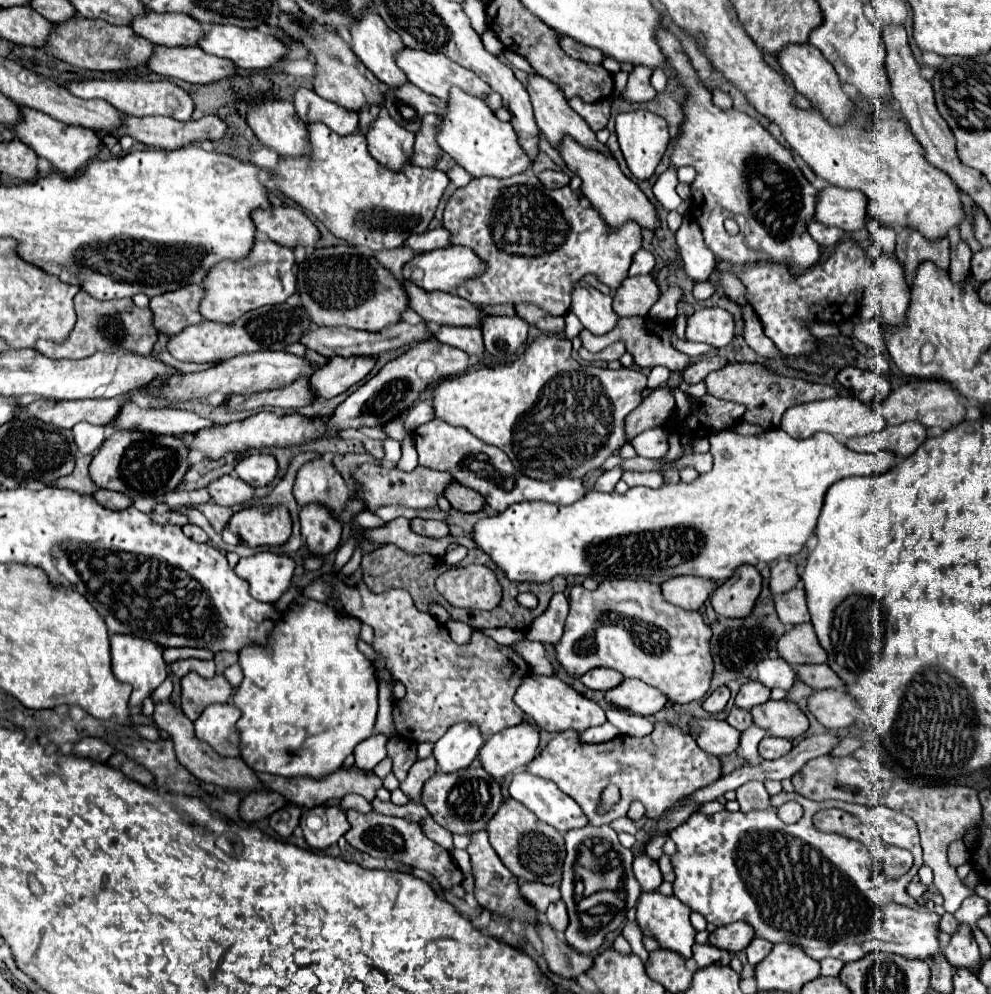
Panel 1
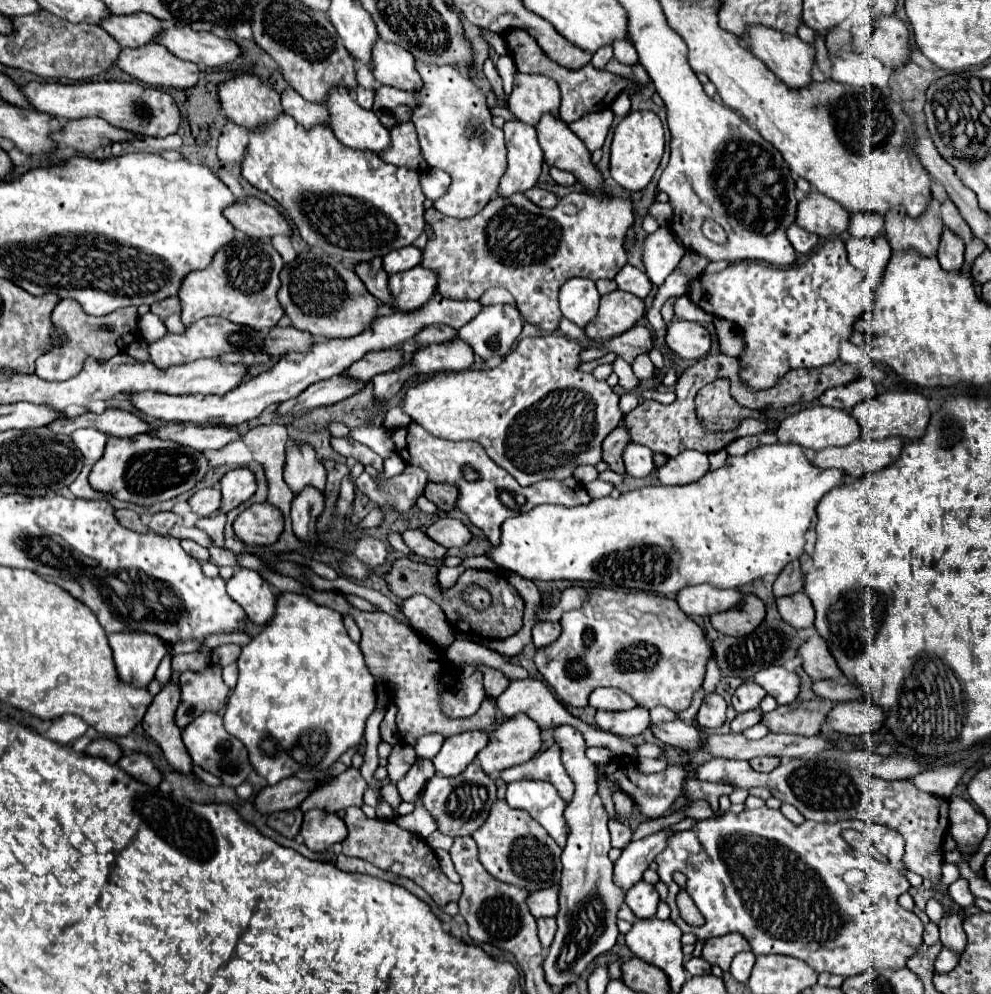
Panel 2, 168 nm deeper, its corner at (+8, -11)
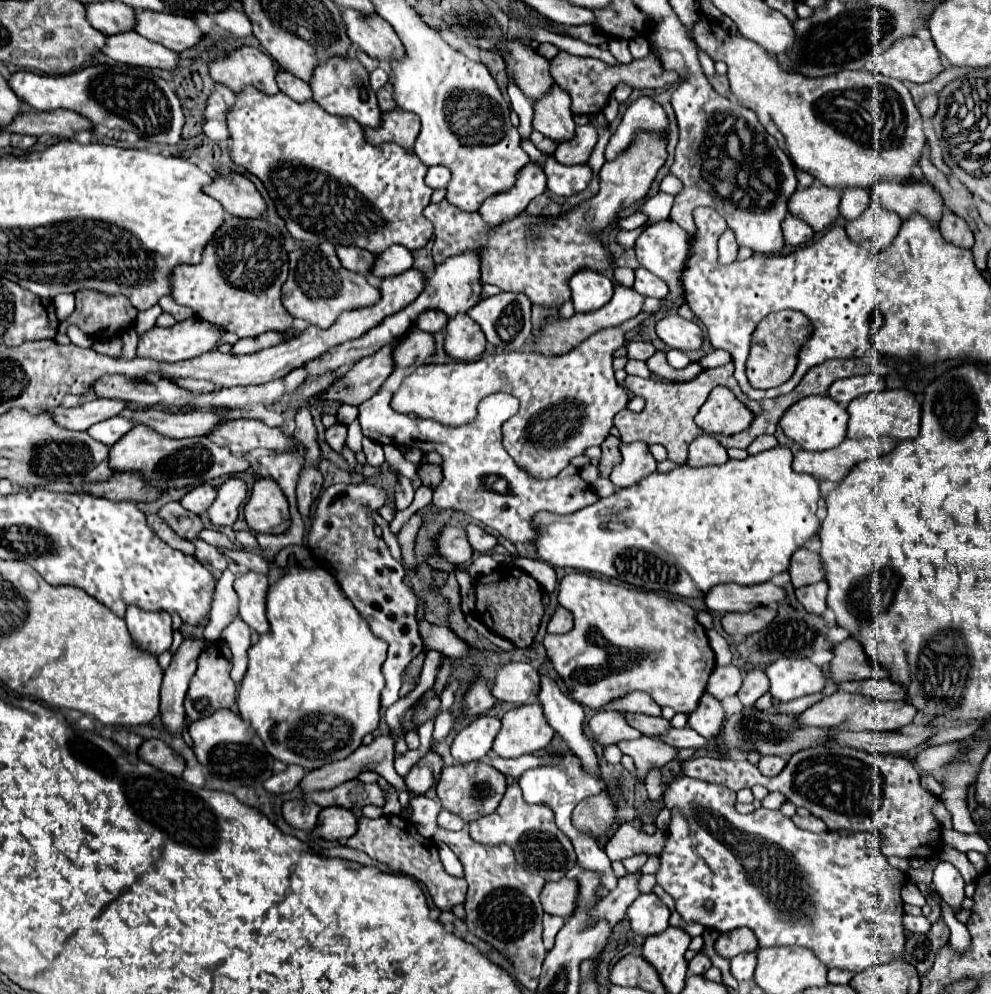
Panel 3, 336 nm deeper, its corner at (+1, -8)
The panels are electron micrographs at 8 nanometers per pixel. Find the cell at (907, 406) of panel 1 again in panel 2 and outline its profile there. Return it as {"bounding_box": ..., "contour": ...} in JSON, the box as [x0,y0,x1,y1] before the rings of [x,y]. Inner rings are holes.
{"bounding_box":[853,391,931,439],"contour":[[[887,391],[883,395],[877,395],[873,399],[861,401],[853,411],[853,417],[857,417],[863,437],[865,439],[885,439],[891,435],[903,437],[903,439],[919,439],[927,431],[927,425],[931,421],[929,411],[929,399],[915,391]]]}

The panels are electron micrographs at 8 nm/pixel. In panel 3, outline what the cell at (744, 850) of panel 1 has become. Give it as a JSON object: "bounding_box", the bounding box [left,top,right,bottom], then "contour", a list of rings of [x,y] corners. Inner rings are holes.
{"bounding_box":[656,778,906,972],"contour":[[[676,778],[668,784],[664,792],[664,806],[672,814],[672,822],[668,826],[668,840],[666,846],[660,854],[660,868],[656,872],[656,882],[676,900],[676,912],[686,920],[686,922],[700,922],[706,928],[718,930],[718,932],[730,932],[740,926],[748,926],[756,938],[760,948],[770,948],[770,946],[804,946],[810,948],[828,968],[846,968],[852,972],[862,972],[874,964],[890,962],[894,956],[902,956],[904,952],[904,926],[902,926],[902,916],[904,916],[904,902],[900,898],[900,888],[906,882],[906,874],[892,868],[886,858],[880,852],[881,840],[878,840],[870,832],[852,832],[850,836],[840,836],[836,832],[824,832],[824,834],[814,834],[808,830],[798,828],[790,818],[786,818],[782,812],[758,808],[754,814],[740,814],[736,810],[736,792],[722,784],[710,784],[704,780],[696,778]],[[712,900],[714,910],[708,912],[704,908],[704,902]]]}

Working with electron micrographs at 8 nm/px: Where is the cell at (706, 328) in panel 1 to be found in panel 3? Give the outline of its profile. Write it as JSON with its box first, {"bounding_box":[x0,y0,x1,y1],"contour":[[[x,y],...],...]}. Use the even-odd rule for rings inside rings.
{"bounding_box":[656,312,704,352],"contour":[[[670,312],[656,322],[656,334],[670,348],[684,350],[684,352],[700,350],[702,340],[704,340],[700,326],[692,320],[678,316],[676,312]]]}

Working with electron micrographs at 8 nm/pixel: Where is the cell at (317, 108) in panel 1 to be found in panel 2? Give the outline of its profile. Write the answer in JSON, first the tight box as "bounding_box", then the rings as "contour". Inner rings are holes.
{"bounding_box":[281,89,329,127],"contour":[[[287,89],[281,95],[281,105],[283,111],[287,115],[291,115],[297,123],[301,123],[303,127],[315,127],[315,125],[327,125],[329,121],[329,113],[325,105],[319,103],[309,103],[305,101],[297,91]]]}

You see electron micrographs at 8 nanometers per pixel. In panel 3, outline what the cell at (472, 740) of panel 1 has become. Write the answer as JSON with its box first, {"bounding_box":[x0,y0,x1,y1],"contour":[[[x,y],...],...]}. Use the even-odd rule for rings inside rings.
{"bounding_box":[452,716,500,764],"contour":[[[478,716],[466,728],[462,728],[452,742],[452,756],[458,764],[468,764],[474,760],[482,760],[500,730],[500,718],[496,716]]]}

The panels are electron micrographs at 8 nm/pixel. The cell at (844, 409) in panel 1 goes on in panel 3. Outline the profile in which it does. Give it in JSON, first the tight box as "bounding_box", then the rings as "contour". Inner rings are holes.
{"bounding_box":[780,396,846,450],"contour":[[[806,396],[798,404],[790,406],[790,410],[786,410],[786,414],[780,418],[780,428],[784,434],[804,450],[828,450],[838,446],[846,438],[846,424],[846,408],[842,408],[830,396]]]}

